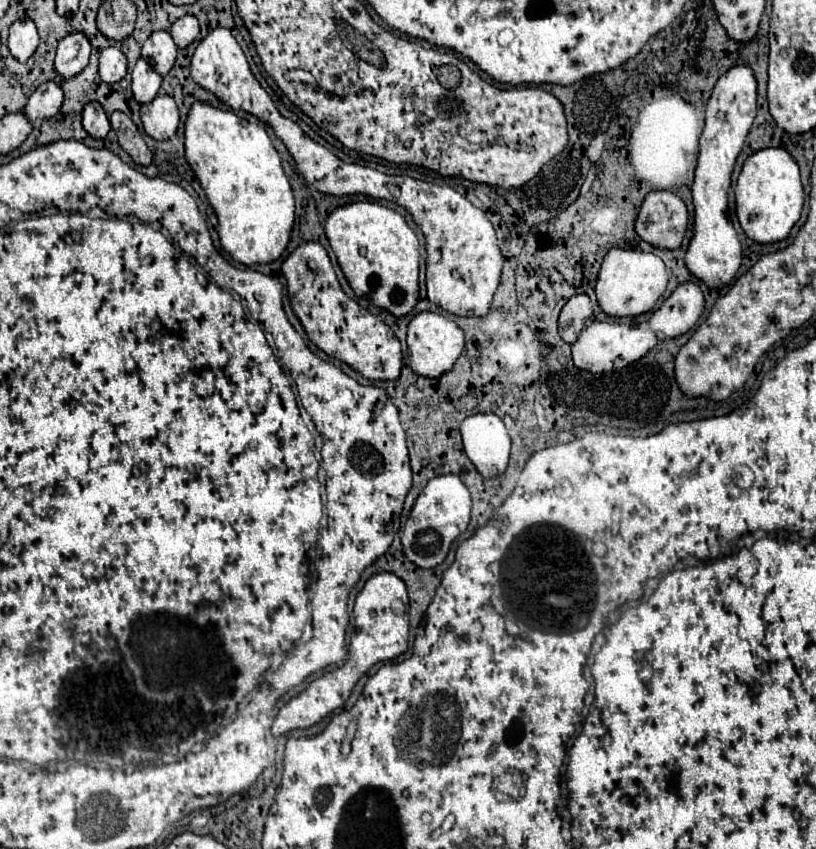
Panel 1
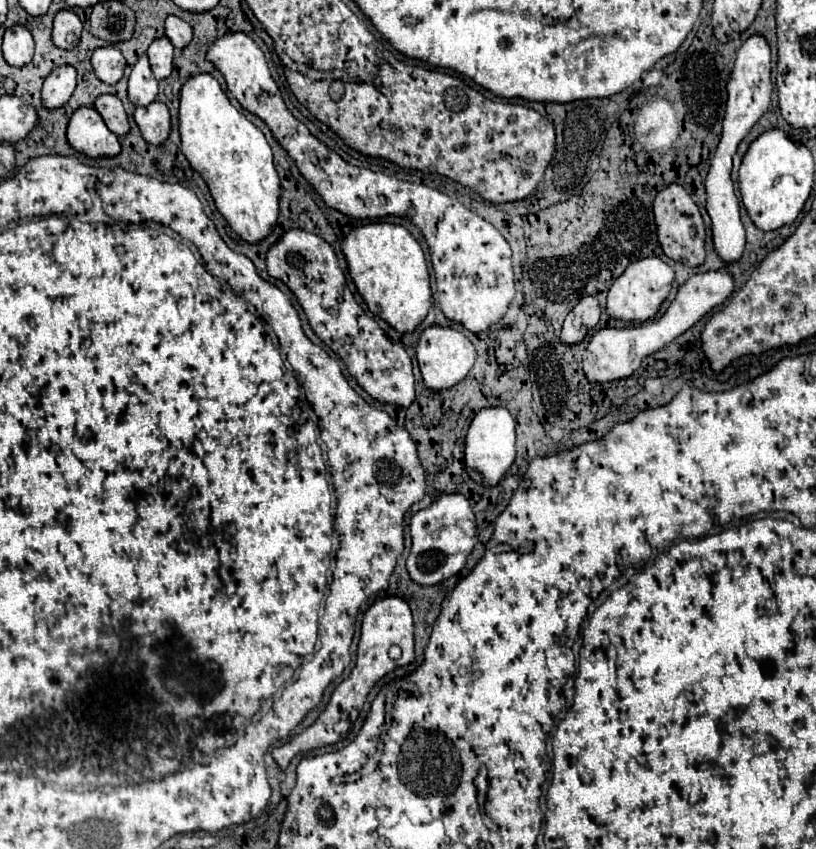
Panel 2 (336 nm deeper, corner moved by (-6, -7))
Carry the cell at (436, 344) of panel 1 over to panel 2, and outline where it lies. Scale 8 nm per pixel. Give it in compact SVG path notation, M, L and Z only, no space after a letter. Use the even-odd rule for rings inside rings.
M430 326L420 334L420 340L416 346L416 358L418 358L424 384L430 390L446 390L466 378L466 374L474 366L476 350L462 332L454 328L444 328L444 326Z

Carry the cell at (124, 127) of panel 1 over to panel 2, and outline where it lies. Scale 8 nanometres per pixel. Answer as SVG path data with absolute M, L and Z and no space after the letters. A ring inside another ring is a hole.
M100 94L94 100L94 108L102 116L102 120L104 120L104 124L108 126L110 132L122 136L122 134L126 134L130 130L128 116L126 116L126 112L122 108L122 102L114 94Z

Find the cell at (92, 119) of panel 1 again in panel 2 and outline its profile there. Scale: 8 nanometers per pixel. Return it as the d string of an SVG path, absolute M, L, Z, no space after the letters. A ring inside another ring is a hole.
M78 108L70 116L66 138L76 152L90 158L118 156L122 150L118 136L106 128L102 116L94 108Z

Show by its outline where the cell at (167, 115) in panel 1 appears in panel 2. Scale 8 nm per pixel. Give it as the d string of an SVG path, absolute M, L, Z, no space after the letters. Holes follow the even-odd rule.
M152 102L144 108L136 108L134 122L150 144L162 144L170 134L170 112L164 102Z

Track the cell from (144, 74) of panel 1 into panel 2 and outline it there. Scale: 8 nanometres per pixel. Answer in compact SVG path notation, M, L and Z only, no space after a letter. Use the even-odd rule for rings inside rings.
M142 56L128 78L128 96L130 102L134 106L148 106L150 102L154 102L158 94L158 80L154 78L150 64L148 64L148 56Z

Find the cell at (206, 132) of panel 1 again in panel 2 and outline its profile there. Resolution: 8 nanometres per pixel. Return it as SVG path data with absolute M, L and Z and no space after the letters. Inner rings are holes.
M212 74L190 76L180 88L180 138L182 152L188 158L190 166L204 178L210 188L210 194L238 236L248 242L260 242L266 238L278 218L278 198L280 198L280 178L272 164L272 150L266 142L266 136L244 116L240 114L220 88L220 82Z

